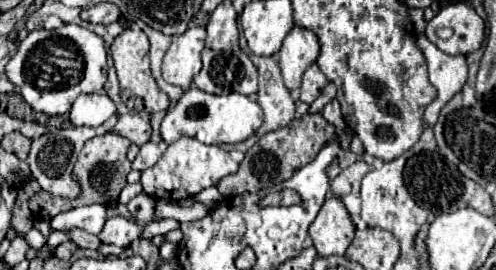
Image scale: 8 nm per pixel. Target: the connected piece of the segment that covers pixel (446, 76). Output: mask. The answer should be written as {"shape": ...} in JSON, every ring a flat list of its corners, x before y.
{"shape":[[424,33,416,37,416,45,422,49,428,61,428,71,430,71,430,83,438,89,438,99,432,101,424,109,424,125,432,127,438,119,438,113,444,103,452,99,454,93,458,93,468,75,468,65,464,55,446,55,442,53]]}

